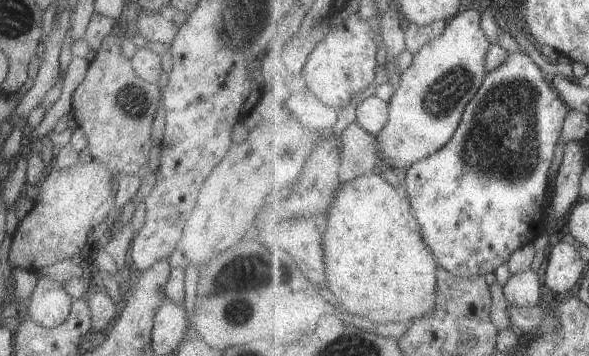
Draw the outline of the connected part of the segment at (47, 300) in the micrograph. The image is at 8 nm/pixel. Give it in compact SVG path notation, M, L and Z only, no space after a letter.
M42 276L38 278L26 303L27 312L36 324L49 329L68 318L72 301L62 288L62 283Z

